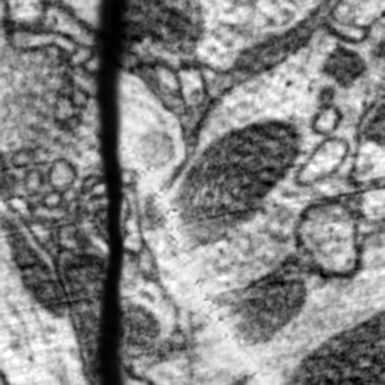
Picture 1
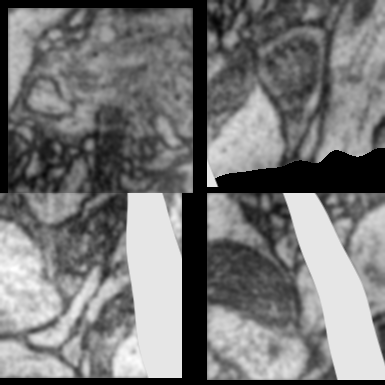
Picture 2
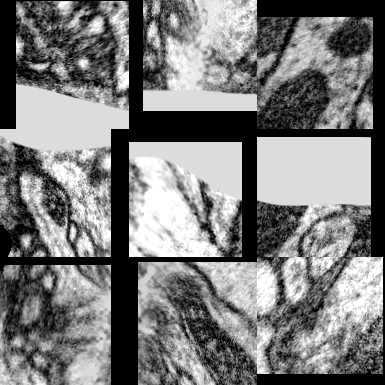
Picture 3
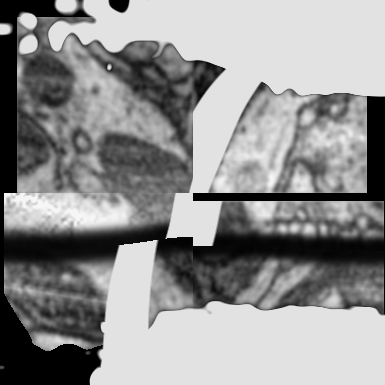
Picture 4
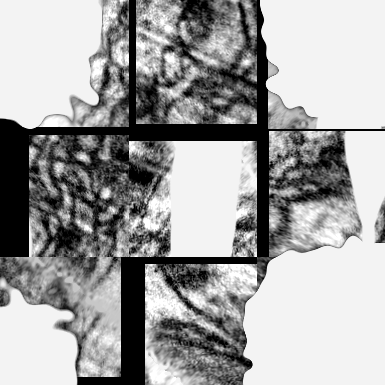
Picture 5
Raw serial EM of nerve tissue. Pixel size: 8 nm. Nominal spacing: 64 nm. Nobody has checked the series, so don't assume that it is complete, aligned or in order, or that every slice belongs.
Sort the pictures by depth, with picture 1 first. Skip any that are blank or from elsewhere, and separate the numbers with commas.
1, 4, 2, 3, 5

